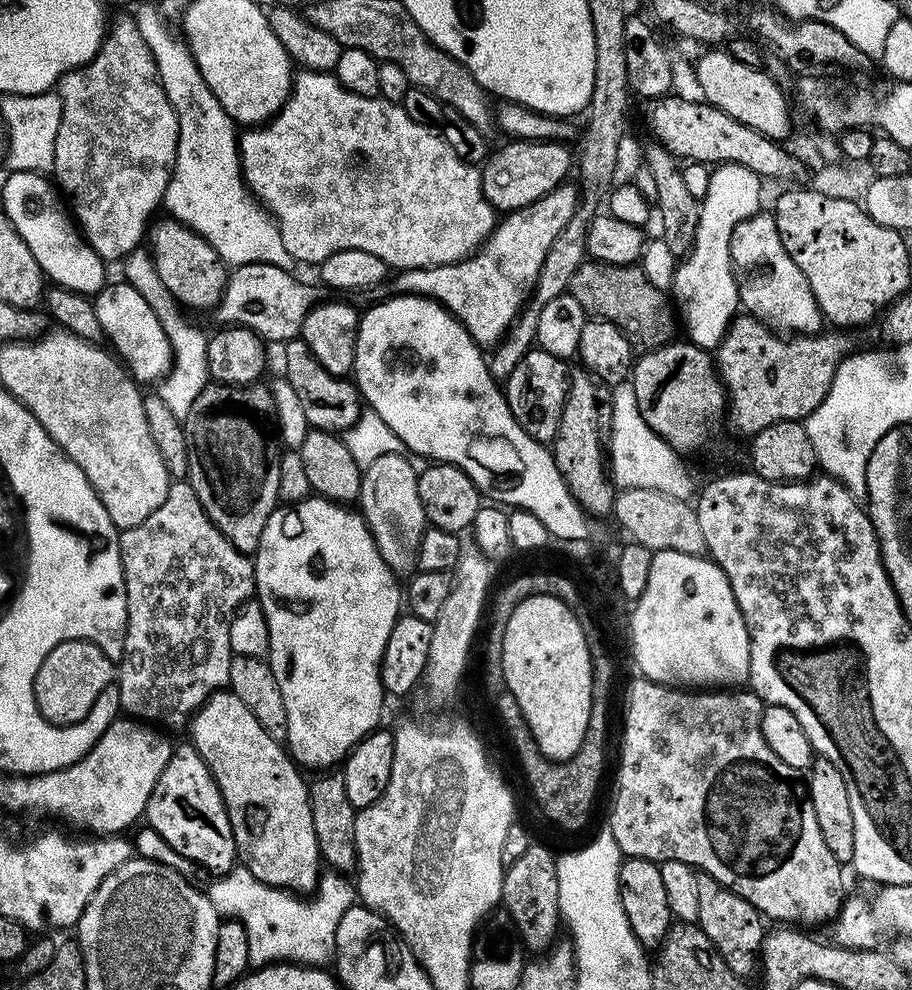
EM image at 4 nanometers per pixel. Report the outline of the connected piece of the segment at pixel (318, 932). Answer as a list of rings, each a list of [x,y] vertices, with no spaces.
[[[243,866],[230,869],[224,876],[216,876],[206,891],[220,917],[242,922],[246,928],[250,965],[256,968],[266,968],[270,964],[331,965],[336,954],[338,922],[342,922],[342,914],[358,900],[353,881],[347,875],[331,870],[321,875],[311,898],[282,888],[271,888]]]

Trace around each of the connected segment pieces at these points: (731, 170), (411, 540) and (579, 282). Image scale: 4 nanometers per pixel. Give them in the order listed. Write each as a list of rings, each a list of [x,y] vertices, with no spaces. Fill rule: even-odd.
[[[717,164],[711,169],[710,186],[706,190],[703,200],[700,201],[700,217],[698,218],[696,237],[687,256],[677,263],[670,289],[670,296],[678,309],[683,331],[684,328],[688,331],[687,339],[700,348],[715,350],[727,334],[729,324],[732,323],[741,307],[738,280],[732,267],[730,238],[734,234],[734,226],[738,226],[738,222],[755,216],[757,212],[761,211],[760,184],[762,185],[761,177],[756,176],[741,164]]]
[[[401,453],[383,455],[365,465],[361,473],[358,511],[368,523],[370,534],[378,546],[378,554],[397,574],[417,571],[426,535],[426,521],[422,510],[422,498],[418,498],[416,466],[412,466]]]
[[[582,263],[570,278],[567,295],[573,296],[589,317],[614,322],[637,353],[653,352],[663,344],[673,343],[676,328],[678,332],[673,301],[636,264]]]

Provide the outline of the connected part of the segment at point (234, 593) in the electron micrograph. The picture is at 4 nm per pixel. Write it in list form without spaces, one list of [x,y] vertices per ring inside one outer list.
[[[177,480],[169,483],[166,502],[146,518],[146,522],[138,522],[138,526],[125,528],[120,534],[120,561],[124,571],[124,585],[126,586],[126,610],[128,611],[128,625],[124,630],[124,653],[118,662],[118,694],[120,695],[119,711],[125,717],[141,721],[149,726],[159,726],[161,729],[189,727],[192,716],[213,696],[215,692],[228,688],[230,678],[230,662],[233,650],[230,646],[230,622],[244,600],[253,599],[256,591],[256,565],[245,553],[242,553],[230,543],[210,522],[206,510],[202,510],[202,502],[198,502],[198,494],[189,486],[187,480]]]

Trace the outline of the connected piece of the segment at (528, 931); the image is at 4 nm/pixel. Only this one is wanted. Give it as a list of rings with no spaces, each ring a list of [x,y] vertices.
[[[530,842],[526,851],[506,865],[504,870],[500,904],[512,915],[511,927],[519,936],[520,943],[532,954],[540,954],[551,948],[557,939],[556,931],[562,928],[557,859],[557,853],[552,853],[546,845]]]

